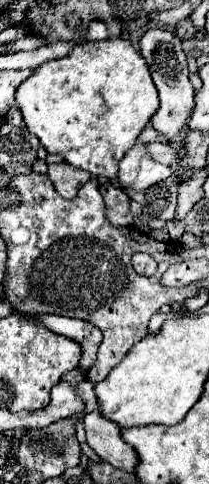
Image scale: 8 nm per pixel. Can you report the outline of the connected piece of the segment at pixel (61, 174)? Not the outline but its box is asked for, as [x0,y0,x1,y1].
[47,163,91,199]

